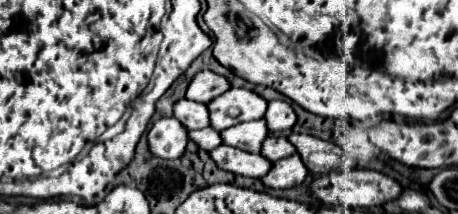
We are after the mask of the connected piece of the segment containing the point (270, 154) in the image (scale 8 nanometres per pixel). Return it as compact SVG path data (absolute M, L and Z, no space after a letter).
M268 136L262 144L262 156L266 156L270 162L276 162L280 158L296 154L296 148L284 138L284 136Z

